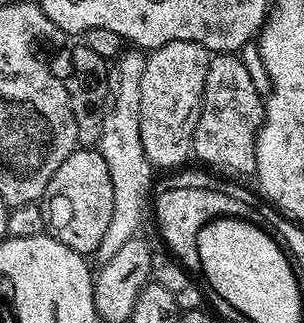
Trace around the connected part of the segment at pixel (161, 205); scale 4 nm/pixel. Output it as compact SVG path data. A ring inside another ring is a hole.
M197 167L197 175L201 175L201 183L193 183L189 189L175 189L161 197L161 201L153 201L155 221L159 224L159 233L163 236L166 248L172 257L192 275L202 274L201 254L197 251L197 235L201 235L201 227L213 219L241 219L245 223L262 225L265 235L275 234L275 225L268 225L271 217L263 217L263 213L255 213L259 205L251 205L250 188L242 189L242 184L231 179L224 179L211 171Z

